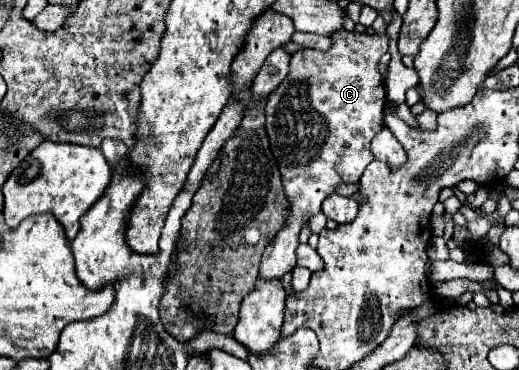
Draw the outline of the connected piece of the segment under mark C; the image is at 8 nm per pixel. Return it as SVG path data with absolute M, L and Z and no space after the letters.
M337 31L331 35L331 39L333 39L333 47L325 53L317 49L303 49L293 53L287 79L267 99L265 129L271 141L273 155L279 163L285 195L291 203L291 217L287 221L289 227L283 227L277 233L275 241L267 245L261 257L259 277L263 279L281 279L285 273L289 273L295 267L295 249L299 245L297 235L303 223L307 223L311 215L321 211L323 199L327 199L335 191L335 185L357 183L365 167L375 159L371 157L369 145L371 145L371 139L383 127L383 109L387 103L383 77L377 69L377 63L381 55L387 53L389 49L389 37L373 35L373 33L367 33L367 37L357 37L357 33Z

